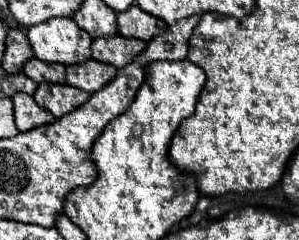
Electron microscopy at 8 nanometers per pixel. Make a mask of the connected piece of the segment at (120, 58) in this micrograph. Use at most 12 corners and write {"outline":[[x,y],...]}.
{"outline":[[121,35],[93,41],[95,61],[121,69],[147,45]]}

